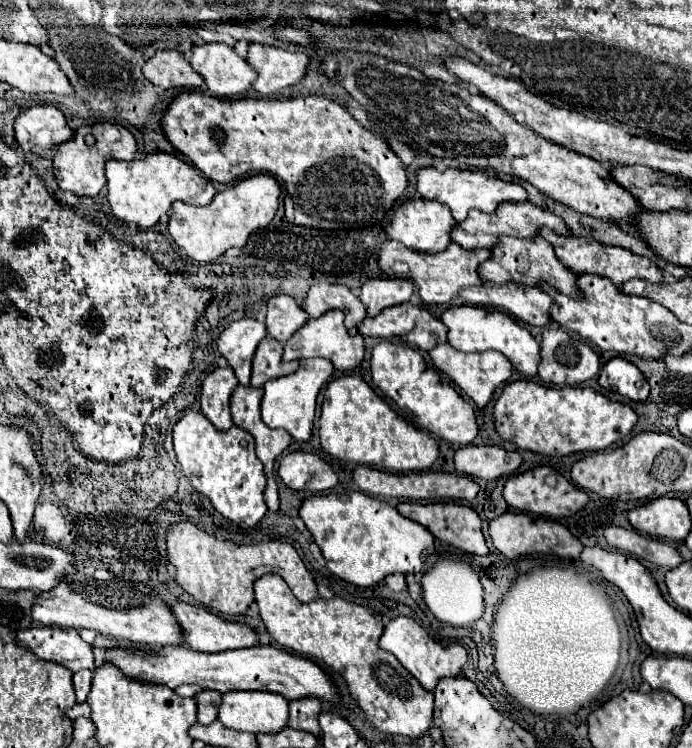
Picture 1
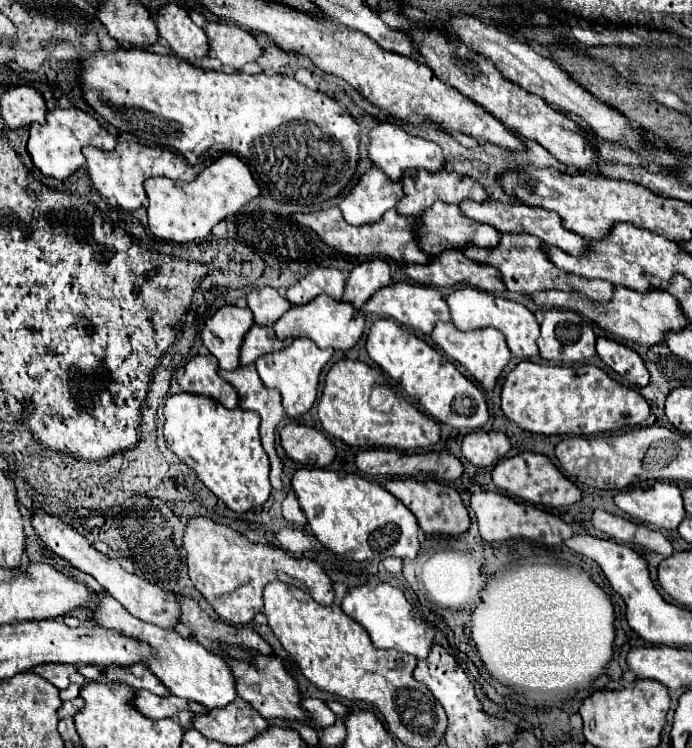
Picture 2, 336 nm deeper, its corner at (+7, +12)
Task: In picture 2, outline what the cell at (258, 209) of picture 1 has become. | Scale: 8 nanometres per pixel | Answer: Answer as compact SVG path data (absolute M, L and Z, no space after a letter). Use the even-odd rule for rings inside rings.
M224 154L214 164L204 168L194 182L176 182L170 178L150 178L146 180L148 194L148 228L154 236L162 240L184 242L204 242L210 230L224 218L238 212L260 194L250 168L234 154Z

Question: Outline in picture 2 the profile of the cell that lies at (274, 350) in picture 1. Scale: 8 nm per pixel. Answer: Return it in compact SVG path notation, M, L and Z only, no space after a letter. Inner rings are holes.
M254 324L250 328L250 332L246 334L244 342L242 342L242 350L240 350L240 364L248 366L252 362L256 362L256 358L268 354L268 352L276 352L282 350L290 344L290 340L278 340L274 334L274 328L270 326L258 326Z

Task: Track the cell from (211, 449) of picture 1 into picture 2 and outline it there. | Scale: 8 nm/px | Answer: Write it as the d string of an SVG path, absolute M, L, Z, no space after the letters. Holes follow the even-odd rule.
M180 392L180 394L174 394L166 400L164 418L166 418L166 422L164 422L166 446L184 464L188 464L198 474L198 478L204 482L204 486L210 488L230 510L246 512L246 510L256 508L268 500L270 490L272 490L270 482L268 482L270 464L268 464L268 456L260 444L260 434L258 434L260 420L258 420L256 412L244 412L240 408L228 410L210 398Z

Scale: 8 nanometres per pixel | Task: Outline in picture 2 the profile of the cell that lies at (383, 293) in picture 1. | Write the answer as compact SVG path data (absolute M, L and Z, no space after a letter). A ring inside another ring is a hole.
M374 258L358 264L346 282L342 302L350 302L356 310L378 290L390 284L390 266L386 260Z

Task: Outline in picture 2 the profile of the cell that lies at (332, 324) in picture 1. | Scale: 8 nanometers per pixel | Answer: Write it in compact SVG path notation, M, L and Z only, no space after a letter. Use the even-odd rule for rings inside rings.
M320 294L304 306L292 306L276 324L274 324L278 340L284 338L310 338L320 348L334 350L350 350L364 332L364 314L350 308L346 302L336 302L334 298Z

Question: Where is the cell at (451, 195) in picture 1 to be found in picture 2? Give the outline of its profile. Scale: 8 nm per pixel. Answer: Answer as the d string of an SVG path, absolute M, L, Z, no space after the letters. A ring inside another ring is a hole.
M380 122L376 128L372 128L368 152L370 152L374 166L378 166L394 182L400 182L404 178L404 174L408 174L412 170L440 172L446 166L444 152L438 144L424 140L424 138L418 138L418 136L412 136L412 134L404 132L402 128L390 124L390 122Z

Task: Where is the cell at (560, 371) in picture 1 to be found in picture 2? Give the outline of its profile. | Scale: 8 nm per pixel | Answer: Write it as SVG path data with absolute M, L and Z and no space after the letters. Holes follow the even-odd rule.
M546 310L544 312L544 322L540 324L540 336L538 336L538 348L540 348L542 360L554 362L554 364L582 362L596 354L594 344L596 344L596 334L590 322L578 316L578 312L570 312L570 310Z

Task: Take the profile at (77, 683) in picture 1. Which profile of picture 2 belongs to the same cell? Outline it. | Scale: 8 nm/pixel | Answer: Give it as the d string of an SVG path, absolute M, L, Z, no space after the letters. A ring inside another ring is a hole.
M40 664L38 668L32 668L32 672L46 678L50 684L54 684L60 690L68 688L70 684L84 686L86 682L86 678L78 672L78 666L70 666L70 664Z

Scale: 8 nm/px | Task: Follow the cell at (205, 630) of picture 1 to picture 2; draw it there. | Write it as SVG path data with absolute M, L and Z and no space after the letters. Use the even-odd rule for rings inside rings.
M38 510L32 516L32 526L38 532L38 536L42 538L42 542L46 544L46 548L50 548L60 558L68 560L74 568L94 576L100 582L100 586L104 586L110 592L110 596L116 598L132 616L136 616L140 620L146 620L146 622L150 622L154 626L160 626L160 628L168 628L168 630L176 628L176 624L180 622L180 600L174 592L158 588L156 584L150 584L148 580L126 572L118 564L118 560L114 560L110 556L104 556L98 550L94 550L94 546L90 546L88 540L84 536L80 536L72 526L64 524L62 520L58 520L54 516L44 514L42 510Z

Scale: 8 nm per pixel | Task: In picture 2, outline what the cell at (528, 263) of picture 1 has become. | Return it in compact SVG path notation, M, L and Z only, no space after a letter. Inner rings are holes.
M434 204L426 216L418 218L420 220L420 244L422 250L428 252L428 256L440 256L444 250L464 250L468 246L478 246L478 248L496 248L500 244L500 232L488 224L480 224L476 220L470 220L462 214L462 210L456 204Z

